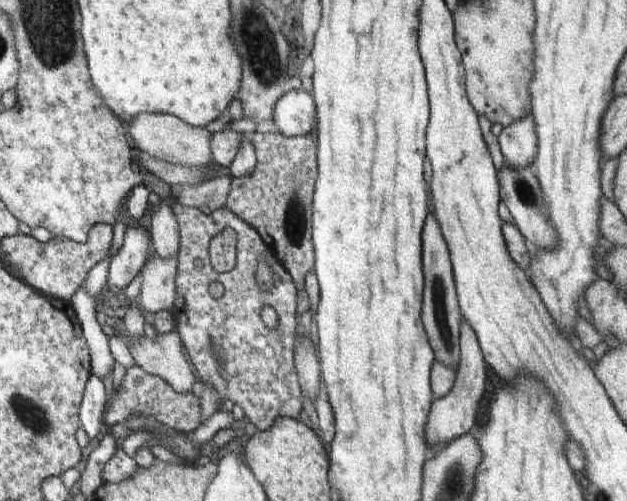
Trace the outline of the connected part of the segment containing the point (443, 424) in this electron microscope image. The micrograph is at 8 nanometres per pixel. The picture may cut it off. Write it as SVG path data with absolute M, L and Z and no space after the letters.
M465 320L459 322L459 368L457 368L457 378L453 388L439 400L433 400L431 410L427 414L425 420L425 444L427 450L431 448L443 448L443 442L451 442L455 438L461 438L463 434L473 432L473 424L475 424L475 414L477 414L477 406L481 402L481 392L485 388L485 360L481 356L477 338L473 334L473 330L469 328L469 324Z

